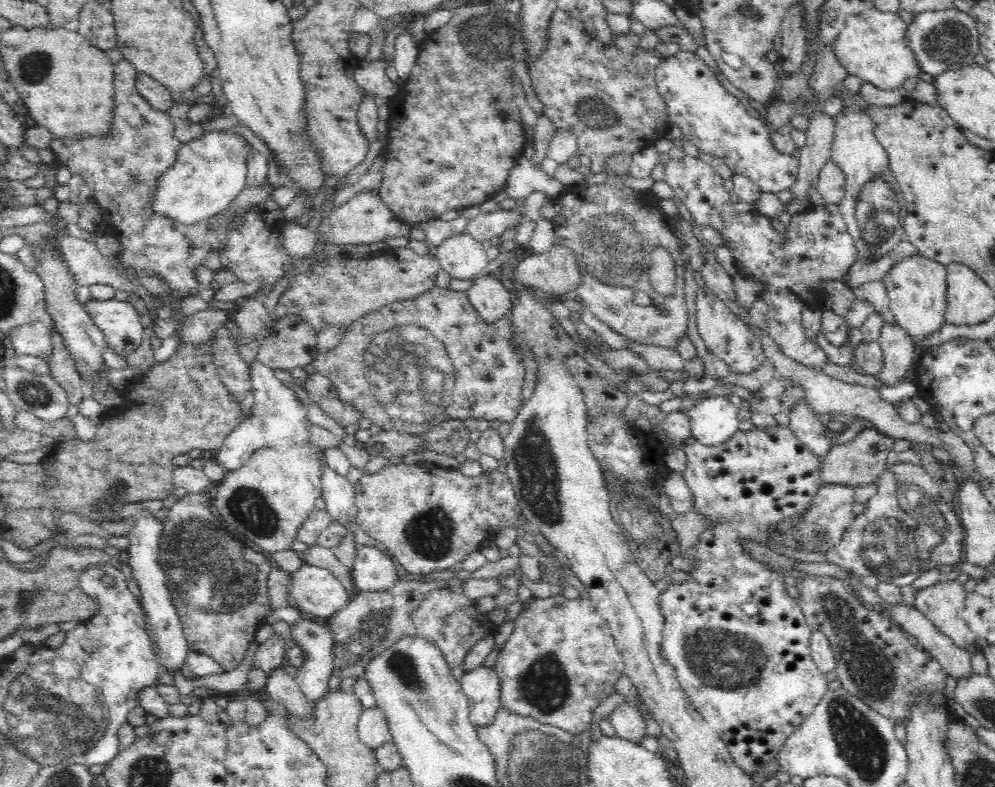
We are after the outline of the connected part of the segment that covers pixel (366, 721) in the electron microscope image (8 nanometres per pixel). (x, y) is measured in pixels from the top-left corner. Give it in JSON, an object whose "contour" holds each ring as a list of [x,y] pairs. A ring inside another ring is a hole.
{"contour":[[[377,706],[364,709],[355,727],[359,741],[370,748],[377,749],[383,744],[393,742],[385,714]]]}

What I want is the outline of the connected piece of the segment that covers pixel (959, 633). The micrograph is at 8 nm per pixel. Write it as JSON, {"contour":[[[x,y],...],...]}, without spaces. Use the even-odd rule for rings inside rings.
{"contour":[[[958,579],[936,581],[915,593],[913,606],[927,616],[942,634],[949,636],[956,645],[975,651],[977,636],[968,627],[964,610],[966,608],[965,585]]]}

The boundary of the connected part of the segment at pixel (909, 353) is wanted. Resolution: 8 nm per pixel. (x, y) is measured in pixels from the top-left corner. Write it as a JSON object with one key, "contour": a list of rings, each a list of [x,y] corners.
{"contour":[[[884,321],[877,338],[884,351],[884,370],[878,374],[884,384],[896,385],[913,364],[914,345],[910,335],[894,321]]]}

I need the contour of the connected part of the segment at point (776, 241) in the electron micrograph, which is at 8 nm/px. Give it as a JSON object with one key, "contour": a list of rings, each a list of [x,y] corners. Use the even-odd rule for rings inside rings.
{"contour":[[[673,156],[665,165],[664,180],[690,211],[698,226],[711,225],[719,230],[738,268],[766,283],[766,292],[762,294],[762,299],[769,306],[766,331],[781,351],[808,368],[822,371],[829,362],[828,355],[812,337],[806,335],[801,314],[810,297],[814,300],[826,299],[826,296],[821,296],[823,290],[819,287],[822,279],[842,281],[855,262],[854,239],[849,235],[839,206],[822,201],[821,204],[810,204],[804,212],[792,216],[791,224],[786,228],[789,247],[782,250],[782,235],[774,228],[771,217],[760,213],[759,209],[746,213],[734,212],[730,194],[724,189],[725,176],[715,170],[707,158]],[[783,252],[786,252],[786,257],[782,257]]]}

